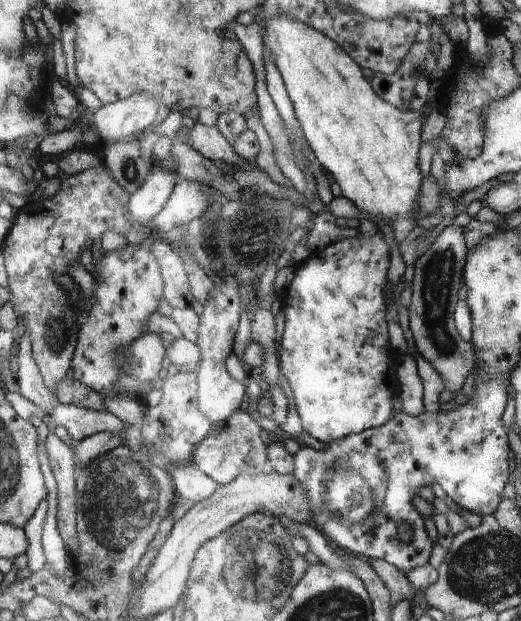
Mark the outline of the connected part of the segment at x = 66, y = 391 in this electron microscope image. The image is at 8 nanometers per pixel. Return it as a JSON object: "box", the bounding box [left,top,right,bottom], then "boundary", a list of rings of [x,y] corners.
{"box":[57,380,106,412],"boundary":[[[63,380],[57,388],[57,401],[67,406],[77,406],[103,412],[106,410],[105,398],[94,390],[83,386],[78,380]]]}

